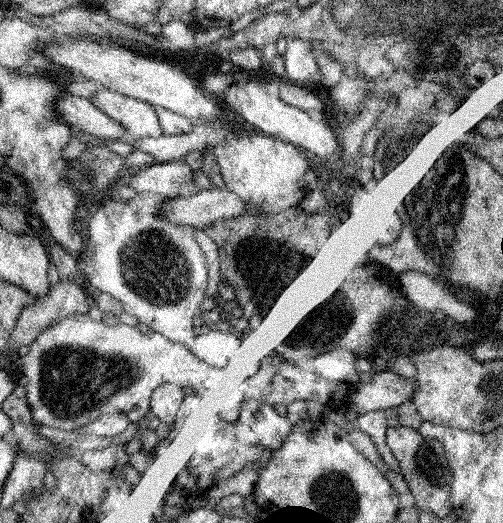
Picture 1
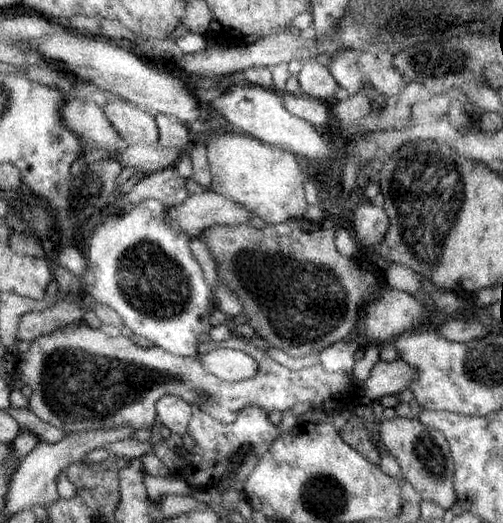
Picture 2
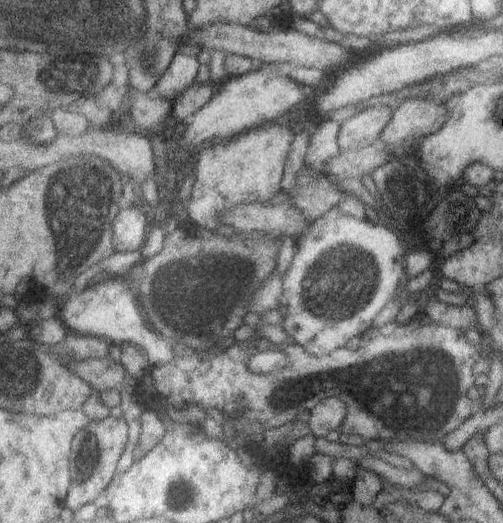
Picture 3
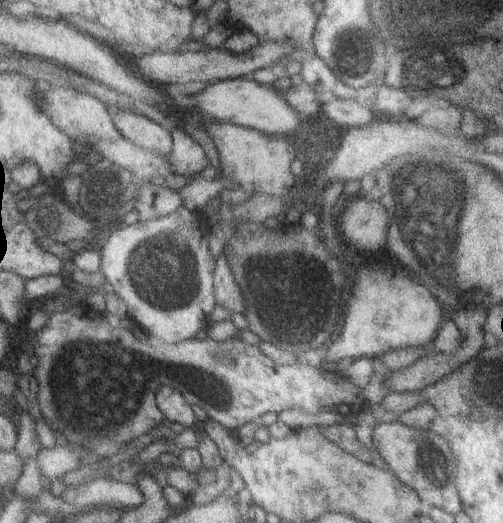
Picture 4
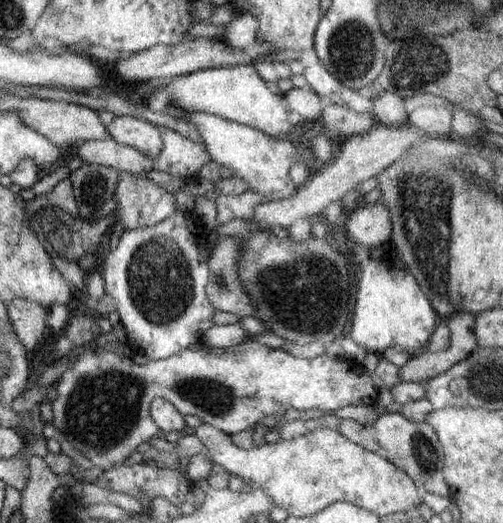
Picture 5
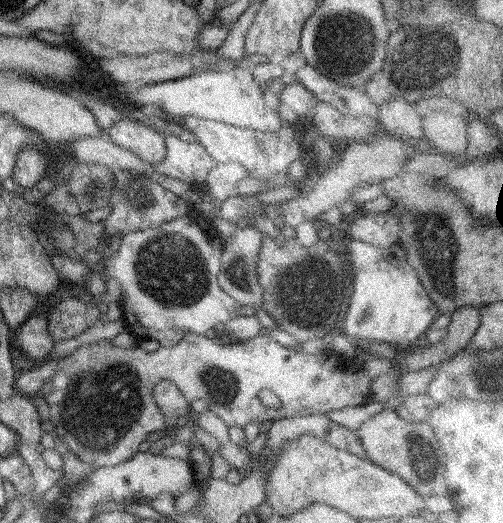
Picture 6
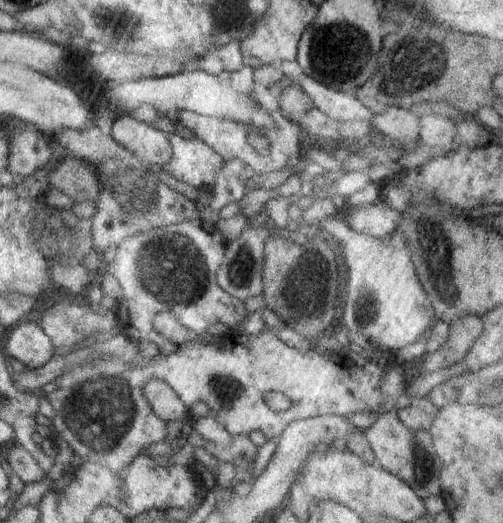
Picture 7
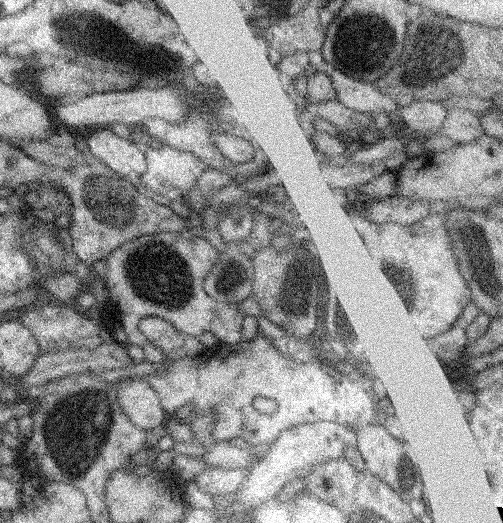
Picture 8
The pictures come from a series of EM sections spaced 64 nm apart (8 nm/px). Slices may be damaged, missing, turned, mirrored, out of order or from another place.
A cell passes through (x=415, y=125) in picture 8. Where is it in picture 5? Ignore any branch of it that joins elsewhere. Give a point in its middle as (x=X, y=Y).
(x=389, y=108)

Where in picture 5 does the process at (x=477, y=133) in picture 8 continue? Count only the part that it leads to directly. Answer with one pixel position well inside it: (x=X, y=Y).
(x=437, y=120)

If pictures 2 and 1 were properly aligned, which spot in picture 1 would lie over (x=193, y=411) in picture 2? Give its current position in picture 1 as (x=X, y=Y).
(x=185, y=398)

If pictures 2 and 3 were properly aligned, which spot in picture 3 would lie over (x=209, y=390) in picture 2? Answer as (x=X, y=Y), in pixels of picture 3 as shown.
(x=290, y=391)

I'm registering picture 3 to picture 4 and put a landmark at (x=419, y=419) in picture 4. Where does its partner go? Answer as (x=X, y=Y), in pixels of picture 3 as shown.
(x=93, y=414)

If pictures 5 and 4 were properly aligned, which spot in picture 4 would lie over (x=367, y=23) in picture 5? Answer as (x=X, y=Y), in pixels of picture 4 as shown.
(x=370, y=23)

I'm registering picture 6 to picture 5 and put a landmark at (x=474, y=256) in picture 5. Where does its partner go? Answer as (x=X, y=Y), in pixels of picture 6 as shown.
(x=480, y=261)

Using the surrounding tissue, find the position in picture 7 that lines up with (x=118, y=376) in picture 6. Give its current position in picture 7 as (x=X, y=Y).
(x=115, y=379)

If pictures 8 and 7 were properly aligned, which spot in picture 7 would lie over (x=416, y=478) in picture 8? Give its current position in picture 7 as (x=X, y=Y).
(x=435, y=473)

